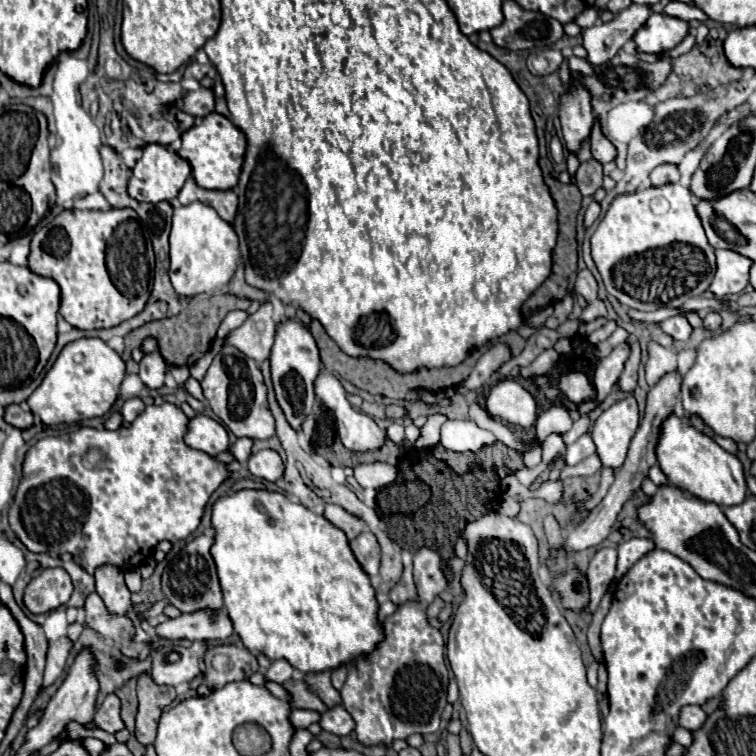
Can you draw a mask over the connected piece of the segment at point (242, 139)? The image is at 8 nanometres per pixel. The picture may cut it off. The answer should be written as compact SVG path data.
M212 112L202 124L192 126L182 134L182 148L178 152L192 166L192 176L198 186L206 190L232 190L238 184L246 154L246 136L228 118Z

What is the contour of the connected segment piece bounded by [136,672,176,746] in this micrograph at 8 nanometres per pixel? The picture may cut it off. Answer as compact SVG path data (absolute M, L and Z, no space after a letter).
M148 672L138 676L138 714L136 714L136 738L140 744L148 746L156 740L156 728L160 714L176 698L176 690L160 686L148 676Z

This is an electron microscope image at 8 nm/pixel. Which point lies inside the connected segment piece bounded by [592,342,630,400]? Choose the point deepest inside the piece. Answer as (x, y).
(609, 369)

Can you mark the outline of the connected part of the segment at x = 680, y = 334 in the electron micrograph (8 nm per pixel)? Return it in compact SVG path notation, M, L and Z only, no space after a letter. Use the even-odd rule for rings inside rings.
M684 316L668 318L660 326L668 336L672 336L674 340L680 340L680 342L686 342L690 338L690 332L692 332L692 326L688 324L688 320Z

